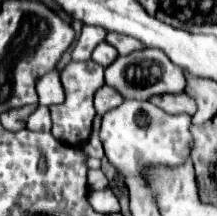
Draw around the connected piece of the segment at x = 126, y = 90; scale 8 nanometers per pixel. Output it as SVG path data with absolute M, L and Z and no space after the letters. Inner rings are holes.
M144 48L136 50L128 56L118 56L108 68L106 68L106 84L114 86L124 98L136 98L136 100L148 100L150 96L164 94L164 92L184 92L186 88L186 76L180 66L170 62L170 58L156 50L156 48Z

